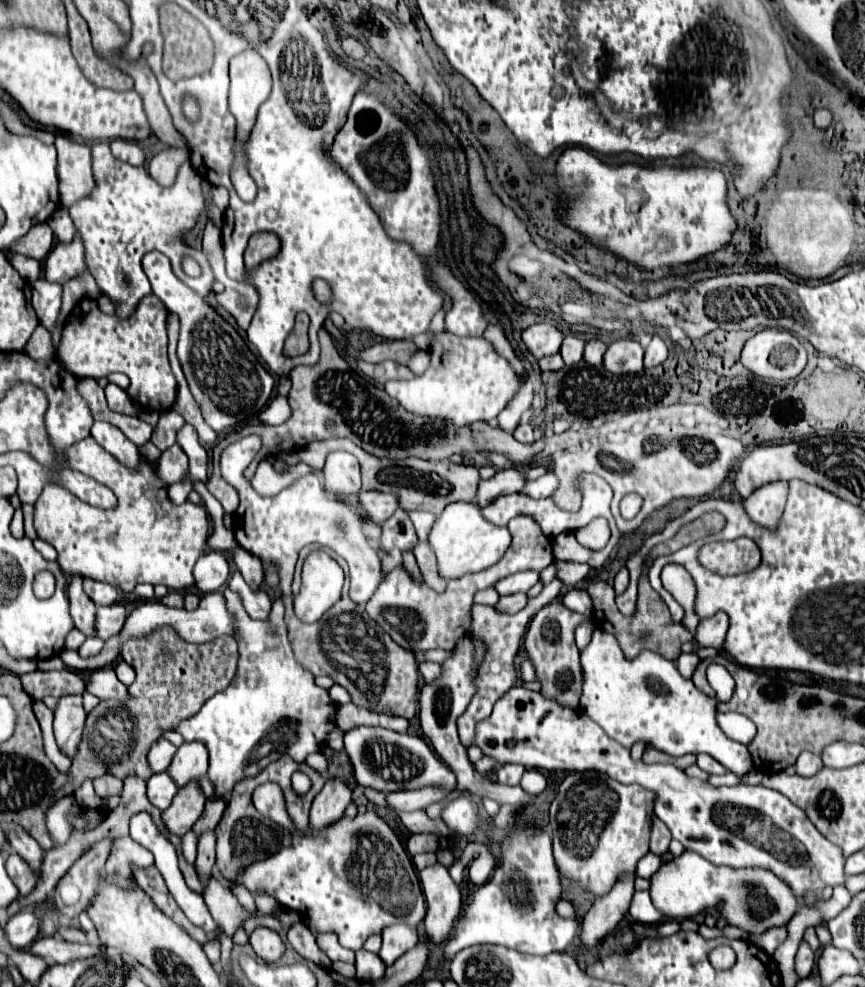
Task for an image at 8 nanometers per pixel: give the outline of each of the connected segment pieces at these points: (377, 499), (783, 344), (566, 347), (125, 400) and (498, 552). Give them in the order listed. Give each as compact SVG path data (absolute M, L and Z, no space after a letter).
M380 491L358 493L358 503L360 503L360 509L364 511L364 515L368 519L372 519L374 523L386 521L388 515L392 515L398 509L398 499L394 495L380 493Z
M764 329L746 341L740 363L764 379L794 379L806 367L806 349L788 331Z
M574 335L564 337L562 347L560 347L560 355L562 355L562 359L564 359L564 363L566 363L568 367L570 367L570 365L574 365L574 363L578 363L578 361L582 359L584 345L586 345L586 343L584 343L582 339L574 337Z
M108 383L108 385L104 387L104 391L106 391L108 407L110 407L112 411L126 413L126 415L136 415L136 413L138 413L138 409L136 409L134 401L132 401L132 399L126 395L126 391L124 391L124 389L120 389L118 385Z
M464 501L450 503L432 525L432 531L428 533L428 543L438 557L438 575L442 579L458 579L460 575L492 567L506 553L510 539L512 537L506 527L496 527L488 523L482 517L480 507L476 503L464 503Z

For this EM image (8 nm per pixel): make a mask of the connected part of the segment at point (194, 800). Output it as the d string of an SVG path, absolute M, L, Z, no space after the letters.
M196 781L182 787L176 799L172 801L172 805L162 813L162 823L166 831L178 837L188 833L190 827L196 823L196 819L200 819L204 803L206 803L206 797L198 789Z

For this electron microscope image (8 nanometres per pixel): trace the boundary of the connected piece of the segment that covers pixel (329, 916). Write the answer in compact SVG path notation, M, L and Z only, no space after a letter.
M262 783L254 791L254 807L276 821L278 825L286 827L294 835L294 843L290 847L284 847L278 851L274 857L252 863L248 869L240 873L242 885L252 893L252 895L270 895L282 905L284 911L298 913L298 917L314 931L320 933L336 933L338 941L342 947L358 951L362 949L364 941L374 935L382 933L384 927L394 925L394 923L404 923L410 927L418 927L418 923L426 915L426 903L424 895L420 889L420 881L416 877L412 859L408 857L404 845L400 843L398 835L376 815L374 809L366 809L364 813L358 813L354 819L342 817L330 827L322 831L308 831L308 833L298 833L292 827L292 821L286 813L286 803L284 803L284 793L280 791L280 785L276 783Z

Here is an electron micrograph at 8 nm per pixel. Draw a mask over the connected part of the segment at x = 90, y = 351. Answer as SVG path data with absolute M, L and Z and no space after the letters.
M152 295L144 297L126 321L116 315L104 315L92 299L82 299L63 327L58 358L64 369L76 377L98 379L120 371L130 379L126 391L138 405L154 411L170 409L176 399L176 379L166 353L166 317L164 303Z

